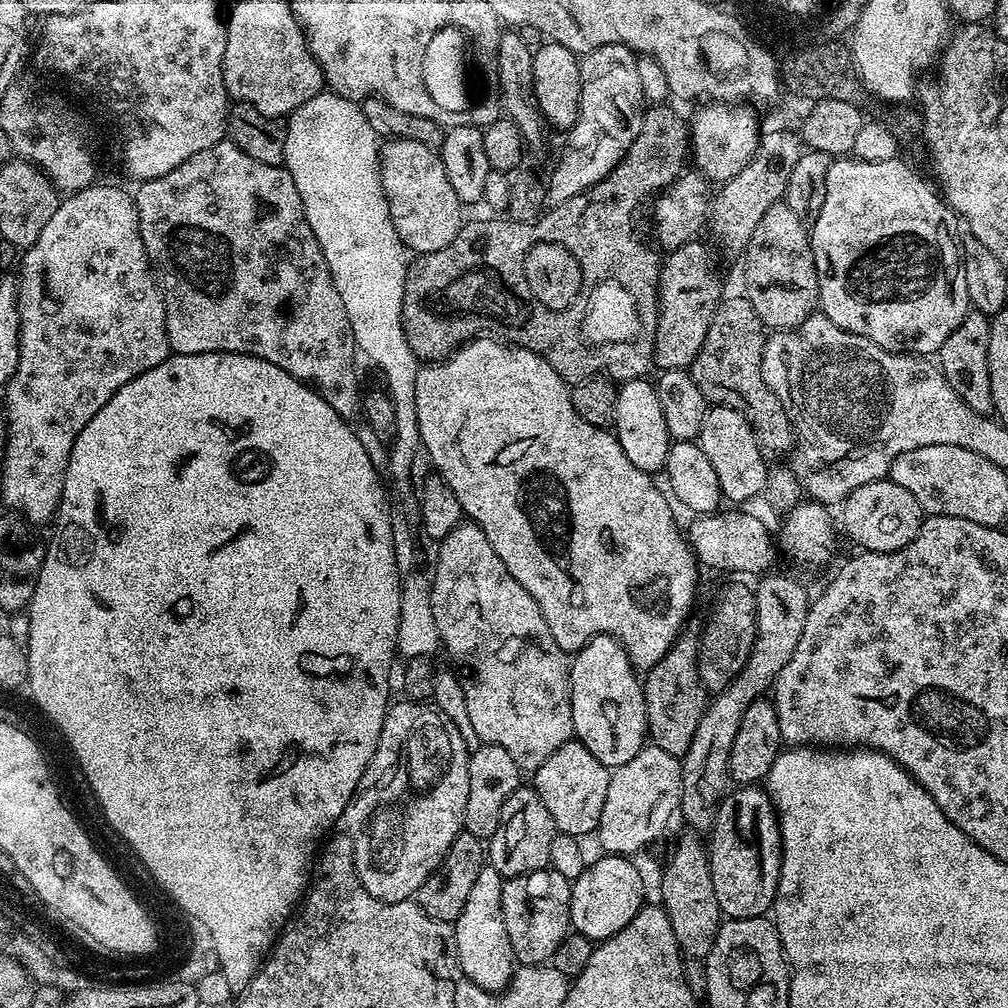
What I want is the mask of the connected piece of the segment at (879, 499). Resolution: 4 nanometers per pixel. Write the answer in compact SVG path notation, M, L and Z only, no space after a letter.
M891 480L866 482L842 501L844 528L854 543L866 552L893 552L906 546L920 532L922 513L914 494Z

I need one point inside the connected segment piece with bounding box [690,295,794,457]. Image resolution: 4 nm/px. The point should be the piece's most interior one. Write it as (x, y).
(728, 369)

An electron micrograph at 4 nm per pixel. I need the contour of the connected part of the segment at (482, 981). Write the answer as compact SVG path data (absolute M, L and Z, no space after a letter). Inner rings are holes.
M490 866L484 867L474 881L466 906L454 922L456 930L456 957L462 966L462 974L487 992L503 992L512 982L514 957L510 946L510 934L506 934L506 918L502 918L502 886L505 877Z

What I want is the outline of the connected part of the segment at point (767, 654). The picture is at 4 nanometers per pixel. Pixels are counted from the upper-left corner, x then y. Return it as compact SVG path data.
M773 571L759 577L760 585L755 585L756 598L756 637L754 646L748 655L748 661L744 668L728 685L709 699L708 708L702 714L702 722L698 722L698 730L694 734L694 742L690 742L690 750L682 758L681 763L681 800L678 809L679 815L684 815L684 820L689 824L688 828L696 834L711 833L716 815L720 809L726 793L730 788L728 778L728 763L730 762L730 750L734 746L734 738L738 738L738 726L742 726L742 714L746 714L748 707L765 695L764 691L775 685L778 674L782 674L782 666L790 662L794 649L802 639L802 630L806 627L806 614L810 603L810 595L792 576L784 572Z

